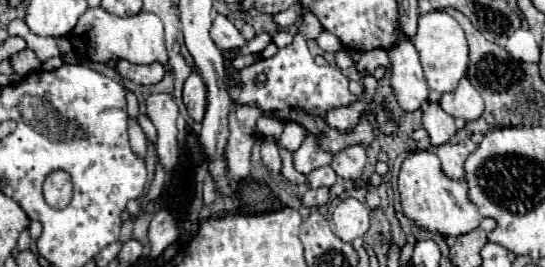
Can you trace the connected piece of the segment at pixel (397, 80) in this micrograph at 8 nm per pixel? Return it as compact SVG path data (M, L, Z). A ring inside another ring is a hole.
M398 41L386 49L390 57L390 87L404 111L416 111L422 101L428 99L428 87L424 71L418 59L418 51L410 41Z

